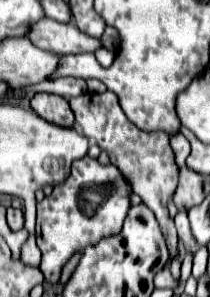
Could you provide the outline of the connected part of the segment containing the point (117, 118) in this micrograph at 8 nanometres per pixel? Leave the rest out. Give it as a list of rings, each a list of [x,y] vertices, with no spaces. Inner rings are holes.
[[[106,91],[102,95],[84,93],[80,97],[70,99],[70,107],[76,115],[76,127],[82,131],[82,135],[94,141],[100,149],[108,151],[110,161],[116,163],[116,167],[120,167],[124,179],[128,177],[132,191],[140,195],[144,205],[154,213],[168,245],[168,253],[170,253],[168,261],[176,259],[178,235],[176,235],[174,219],[168,215],[168,209],[166,209],[166,203],[178,185],[178,167],[174,163],[174,153],[170,149],[170,135],[164,131],[152,131],[152,133],[140,131],[134,123],[128,121],[128,117],[124,115],[118,103],[118,97],[112,91]]]

